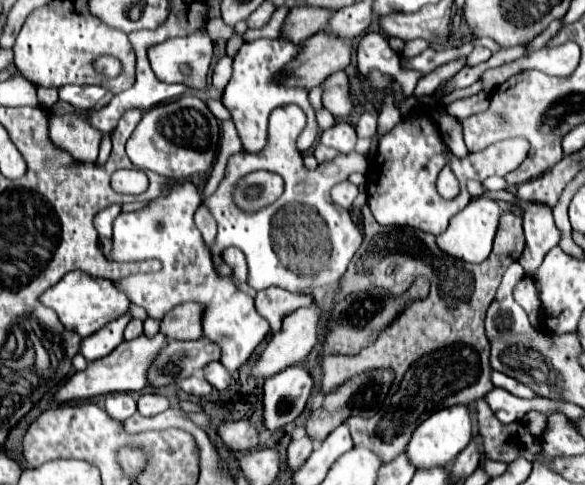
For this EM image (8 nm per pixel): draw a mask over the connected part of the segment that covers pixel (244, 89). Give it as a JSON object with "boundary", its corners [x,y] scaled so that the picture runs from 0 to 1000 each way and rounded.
{"boundary":[[[439,80],[429,89],[415,89],[412,101],[405,105],[405,113],[398,118],[398,159],[381,192],[381,216],[395,233],[402,266],[405,266],[409,287],[415,291],[415,307],[422,315],[443,315],[453,303],[460,233],[470,221],[494,216],[494,212],[511,216],[525,237],[525,262],[518,266],[518,274],[508,287],[508,307],[525,311],[538,295],[545,262],[542,262],[542,249],[532,249],[532,212],[525,204],[525,188],[487,179],[484,171],[467,163],[480,151],[484,134],[491,134],[511,109],[511,101],[515,101],[515,93],[504,93],[504,89],[484,85],[484,80]]]}

